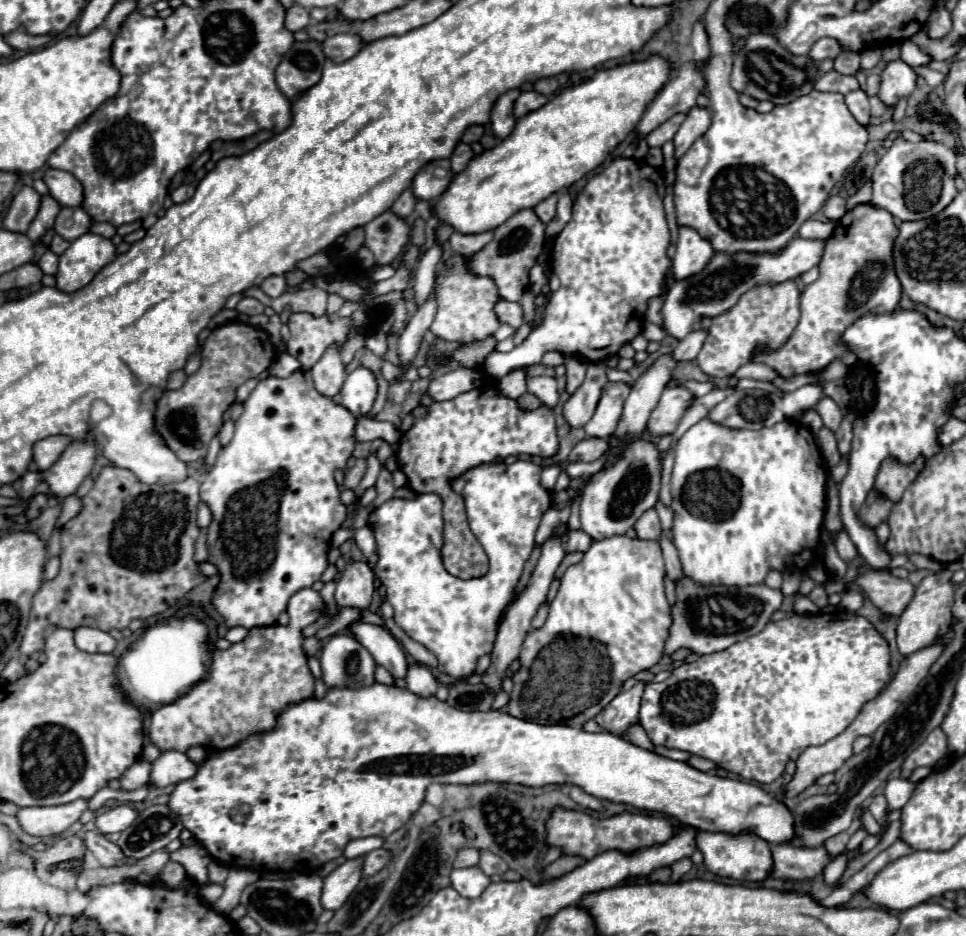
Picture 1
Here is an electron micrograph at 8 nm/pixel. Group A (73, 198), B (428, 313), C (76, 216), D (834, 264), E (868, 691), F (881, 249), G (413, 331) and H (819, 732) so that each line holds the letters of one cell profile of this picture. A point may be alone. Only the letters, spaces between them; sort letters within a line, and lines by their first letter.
A
B G
C
D F
E H

